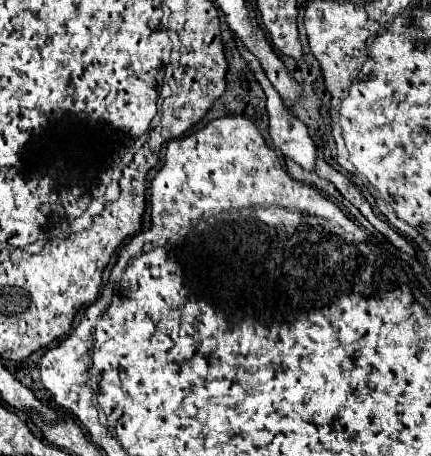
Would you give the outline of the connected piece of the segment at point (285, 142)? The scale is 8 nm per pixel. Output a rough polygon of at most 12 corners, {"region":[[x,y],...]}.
{"region":[[237,42],[267,94],[269,136],[285,158],[315,172],[315,146],[307,126],[289,110],[261,70]]}

